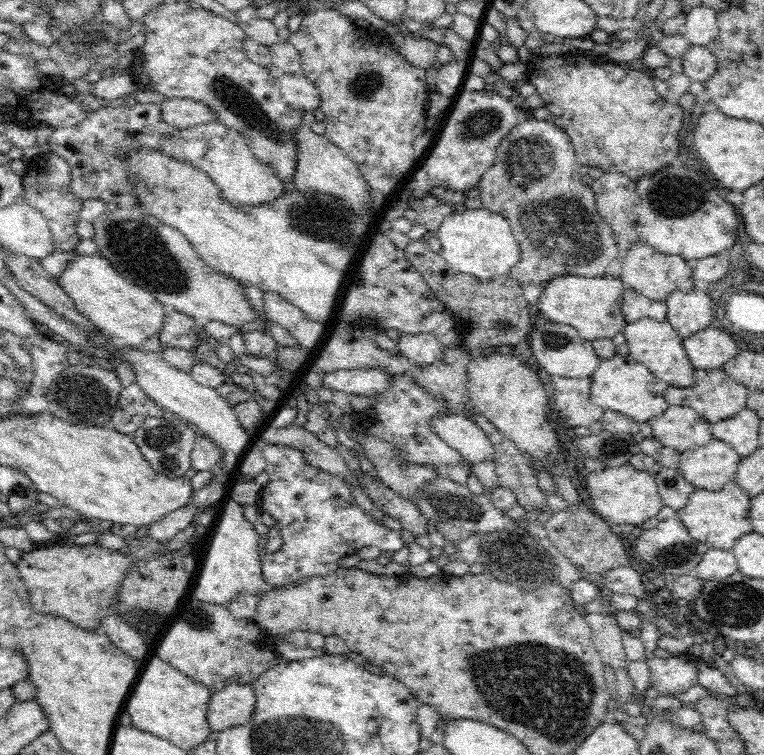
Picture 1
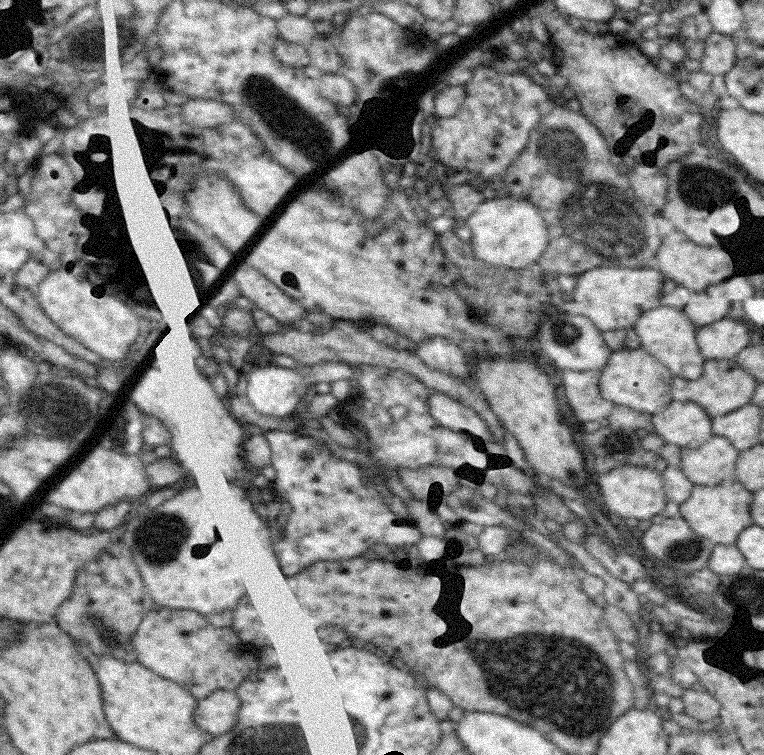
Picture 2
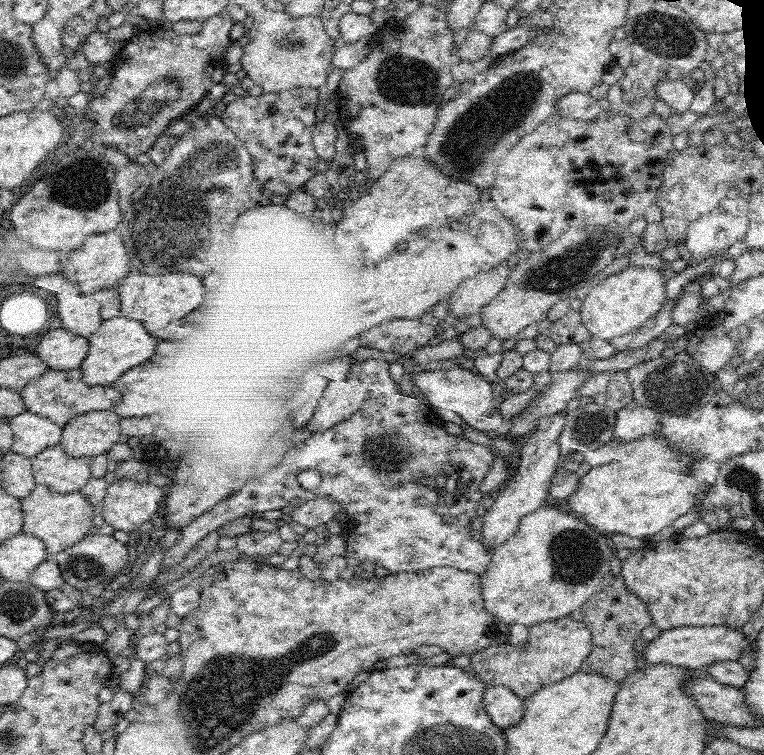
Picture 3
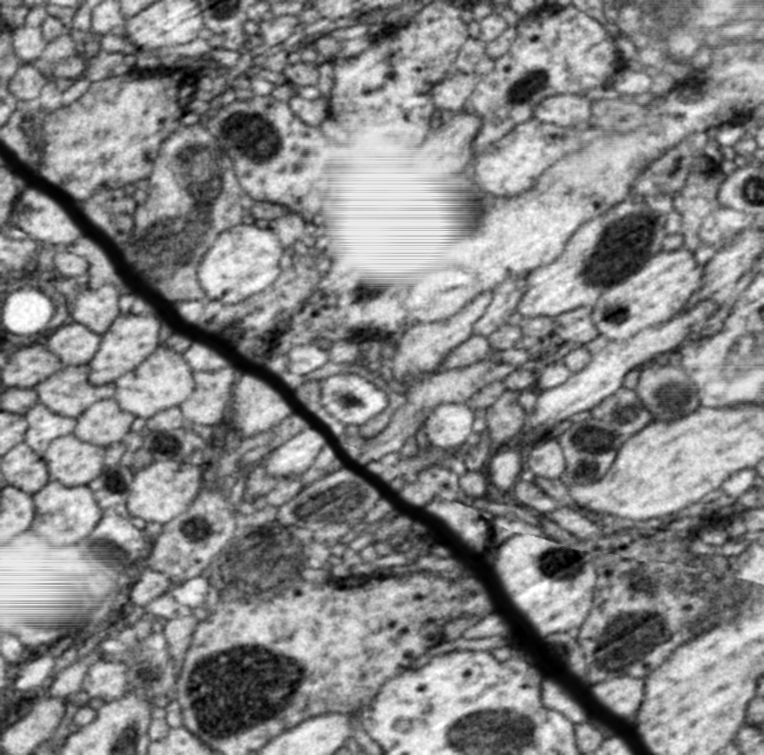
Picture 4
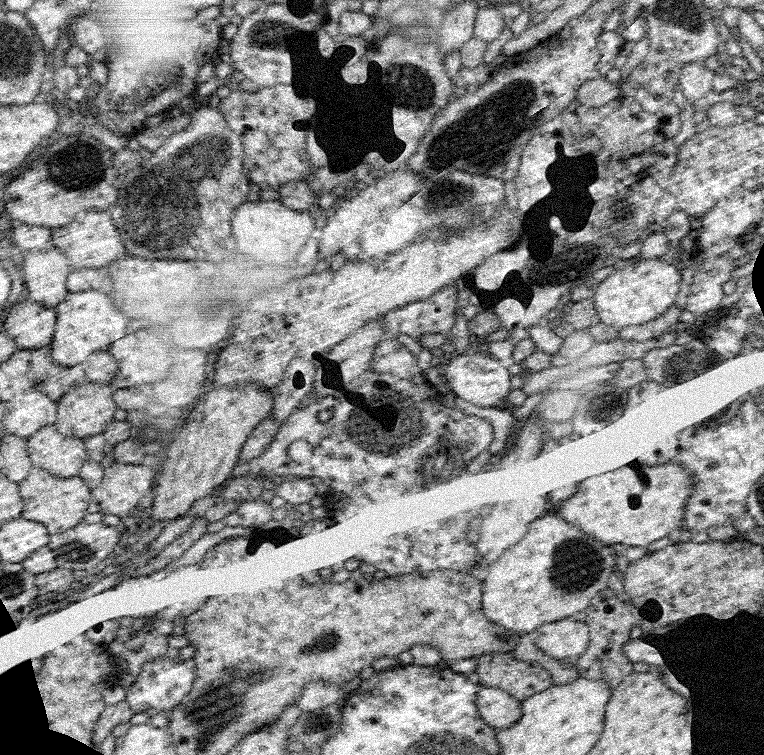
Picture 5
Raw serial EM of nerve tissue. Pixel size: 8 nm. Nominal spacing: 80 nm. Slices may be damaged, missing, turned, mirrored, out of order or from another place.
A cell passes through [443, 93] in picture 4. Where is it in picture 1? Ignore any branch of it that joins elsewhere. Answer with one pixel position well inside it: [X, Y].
[299, 93]

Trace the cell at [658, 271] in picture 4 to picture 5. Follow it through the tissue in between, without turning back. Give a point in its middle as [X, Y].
[633, 296]

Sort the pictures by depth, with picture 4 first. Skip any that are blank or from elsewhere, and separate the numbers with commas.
4, 1, 2, 3, 5

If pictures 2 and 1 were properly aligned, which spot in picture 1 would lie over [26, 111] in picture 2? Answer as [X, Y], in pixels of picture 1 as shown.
[21, 106]

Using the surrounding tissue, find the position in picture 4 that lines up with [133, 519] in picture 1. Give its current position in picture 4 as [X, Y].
[617, 522]

